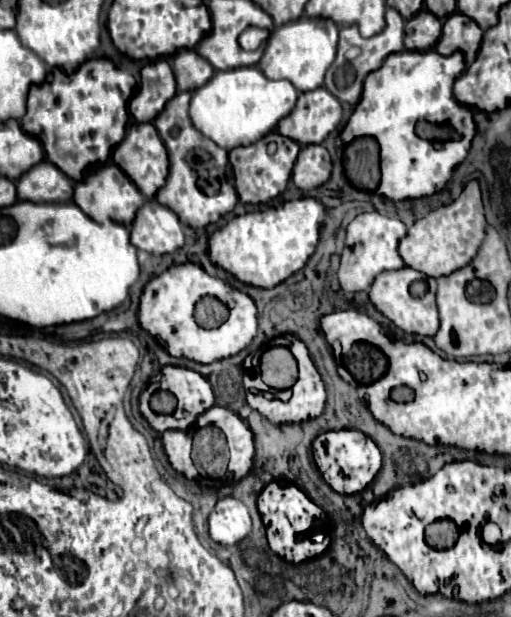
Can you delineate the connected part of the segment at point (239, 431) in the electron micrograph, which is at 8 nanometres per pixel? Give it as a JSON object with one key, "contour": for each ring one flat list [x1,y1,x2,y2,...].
{"contour":[[214,405,202,417,198,417,198,427,204,425,216,425,224,431,230,447,230,473,234,475,236,481,246,477,252,469,252,459,254,459,254,439,250,427,228,407]]}

